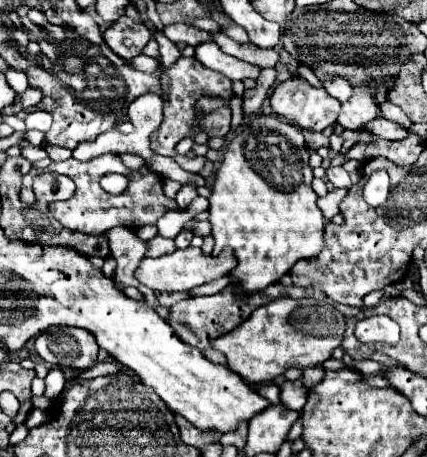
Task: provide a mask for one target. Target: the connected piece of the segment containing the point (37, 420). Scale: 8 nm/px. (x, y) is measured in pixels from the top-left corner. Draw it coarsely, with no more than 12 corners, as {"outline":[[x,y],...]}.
{"outline":[[32,409],[28,413],[28,429],[40,427],[48,421],[48,411]]}

